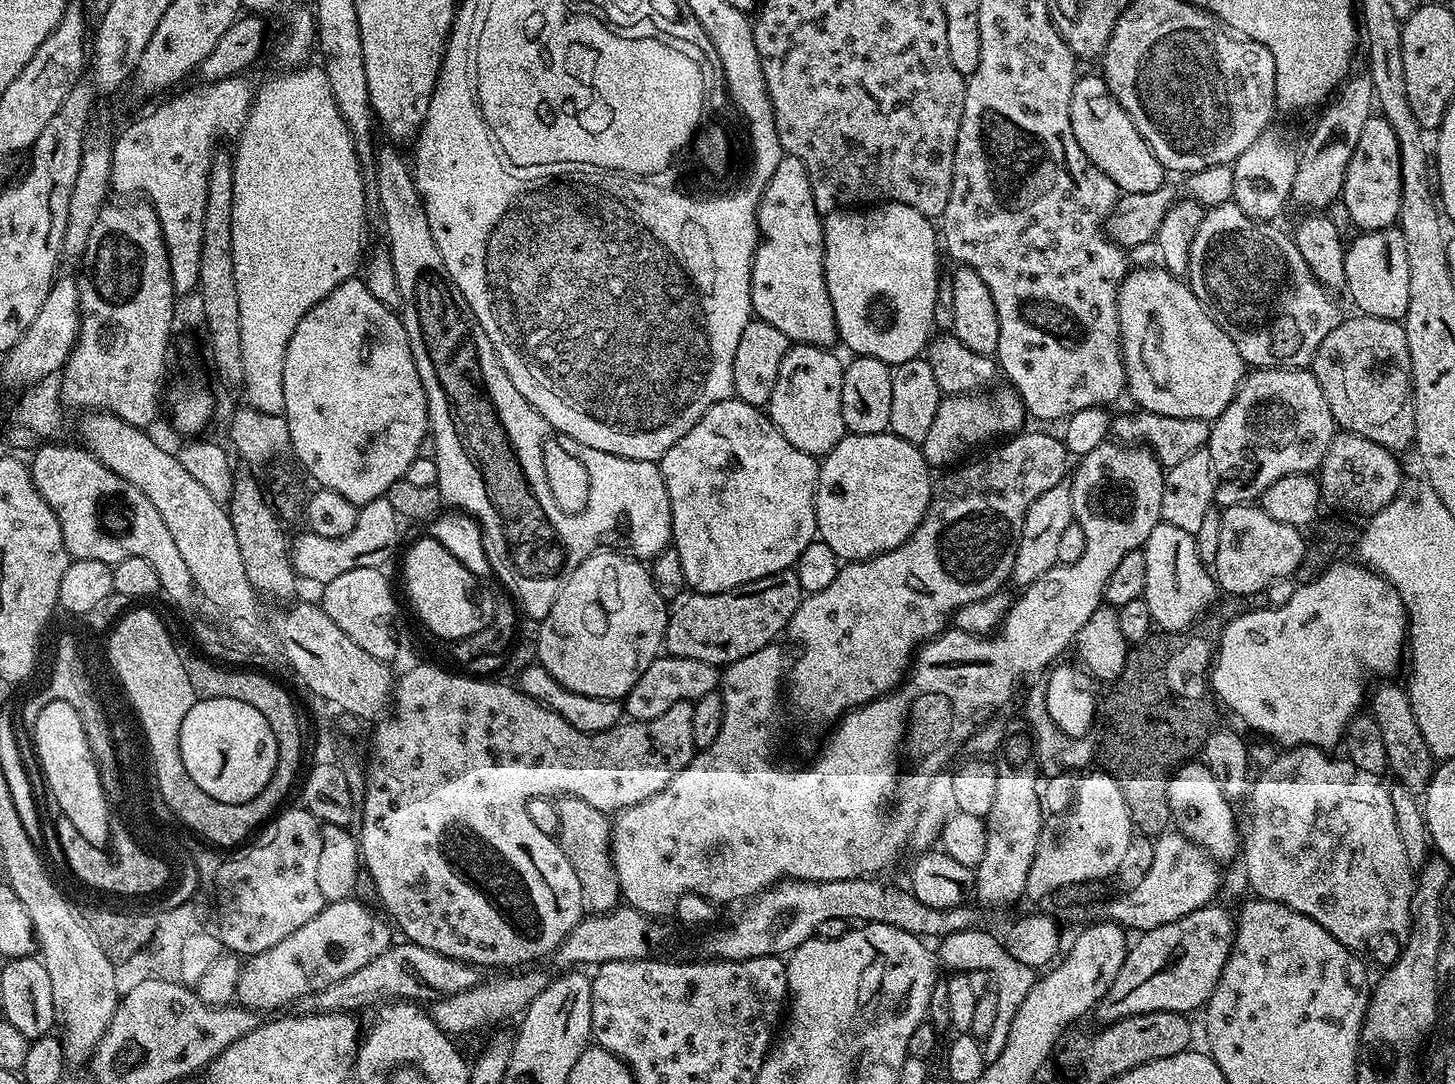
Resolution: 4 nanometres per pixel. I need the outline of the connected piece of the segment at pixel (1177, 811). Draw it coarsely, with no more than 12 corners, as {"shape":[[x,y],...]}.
{"shape":[[1202,762],[1168,779],[1171,823],[1217,862],[1236,848],[1233,801]]}

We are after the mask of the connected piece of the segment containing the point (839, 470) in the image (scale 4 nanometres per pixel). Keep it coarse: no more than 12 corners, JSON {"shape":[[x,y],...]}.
{"shape":[[891,431],[819,461],[816,530],[841,562],[914,534],[933,469]]}

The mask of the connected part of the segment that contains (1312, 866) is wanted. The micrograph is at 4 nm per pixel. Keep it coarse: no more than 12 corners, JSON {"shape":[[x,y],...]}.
{"shape":[[1289,748],[1250,788],[1255,895],[1393,964],[1414,869],[1384,780]]}

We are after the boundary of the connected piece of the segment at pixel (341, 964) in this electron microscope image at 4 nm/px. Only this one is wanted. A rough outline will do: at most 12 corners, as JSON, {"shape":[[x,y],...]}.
{"shape":[[356,898],[325,903],[240,965],[257,1014],[362,970],[394,943]]}

